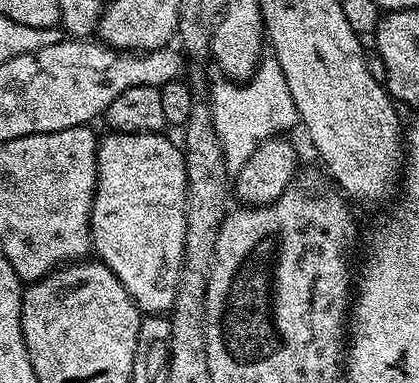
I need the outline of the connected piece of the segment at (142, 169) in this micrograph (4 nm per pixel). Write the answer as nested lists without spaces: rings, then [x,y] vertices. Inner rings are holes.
[[[108,131],[99,141],[95,197],[91,207],[91,247],[94,255],[117,274],[121,286],[143,314],[167,314],[175,306],[185,246],[187,171],[180,145],[158,132]]]

